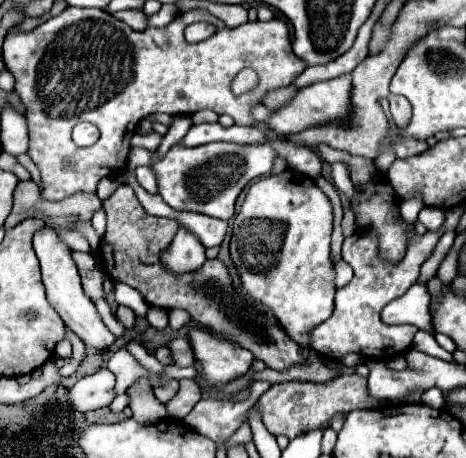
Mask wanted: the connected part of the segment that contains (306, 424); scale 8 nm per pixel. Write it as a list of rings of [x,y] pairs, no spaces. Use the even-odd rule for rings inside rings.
[[[341,374],[325,384],[315,382],[283,382],[273,384],[257,402],[257,410],[265,428],[271,434],[285,434],[287,438],[295,438],[305,430],[313,430],[327,422],[337,412],[349,412],[355,408],[375,408],[381,402],[367,394],[367,380],[359,374]]]

